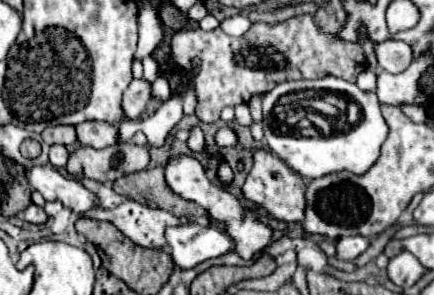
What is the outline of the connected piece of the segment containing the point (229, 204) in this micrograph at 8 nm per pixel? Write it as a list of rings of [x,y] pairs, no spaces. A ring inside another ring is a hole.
[[[190,156],[170,158],[170,162],[166,164],[166,182],[176,194],[180,194],[186,200],[194,200],[196,204],[206,208],[208,214],[214,220],[224,222],[228,236],[236,242],[236,252],[244,260],[252,260],[256,254],[260,254],[262,250],[266,250],[274,242],[274,230],[260,220],[258,212],[256,210],[246,210],[230,192],[212,184],[208,180],[208,176],[204,174],[204,170],[200,168],[200,162],[196,158],[190,158]]]

